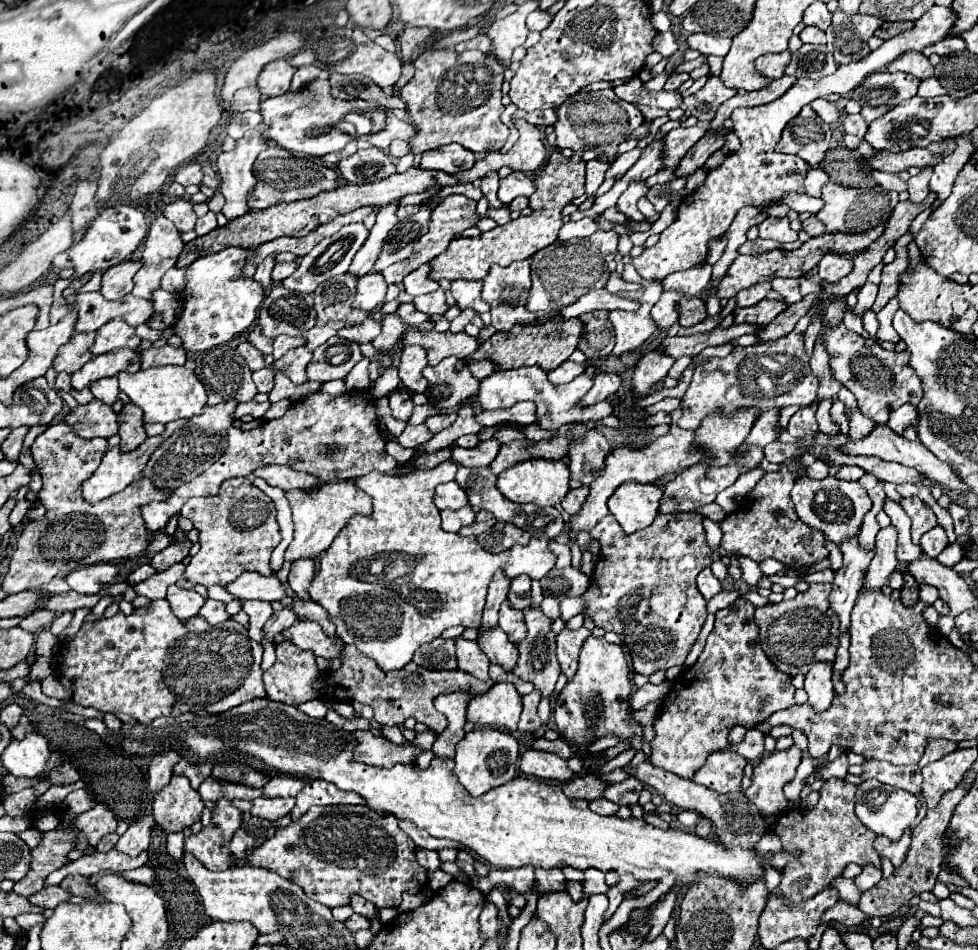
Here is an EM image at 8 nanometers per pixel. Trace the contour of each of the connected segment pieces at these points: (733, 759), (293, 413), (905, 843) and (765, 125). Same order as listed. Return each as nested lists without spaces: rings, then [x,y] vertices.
[[[716,751],[706,759],[706,765],[694,775],[692,781],[716,793],[734,793],[740,791],[744,767],[746,759],[736,751]]]
[[[316,391],[314,395],[294,403],[280,419],[266,421],[250,431],[230,427],[226,453],[200,477],[178,487],[172,493],[172,499],[146,505],[142,509],[142,517],[150,531],[164,529],[168,521],[180,513],[182,505],[190,497],[216,495],[222,481],[232,477],[248,477],[258,467],[266,465],[288,465],[296,471],[304,471],[318,477],[322,483],[358,479],[370,471],[392,473],[398,463],[384,451],[384,445],[386,443],[382,441],[378,429],[376,405],[372,401],[348,393],[334,399],[326,399],[326,393]]]
[[[904,831],[900,841],[896,841],[896,843],[888,843],[888,839],[876,837],[874,847],[876,847],[878,855],[888,857],[894,863],[894,867],[900,867],[900,863],[904,861],[904,857],[908,853],[908,847],[910,847],[910,831]]]
[[[934,5],[932,9],[928,9],[922,15],[922,19],[916,21],[916,25],[910,31],[904,31],[904,33],[884,41],[884,45],[878,47],[876,51],[872,51],[866,59],[856,61],[856,63],[848,63],[848,65],[840,65],[836,73],[822,77],[818,81],[798,79],[780,99],[776,99],[768,105],[734,109],[730,119],[734,121],[734,133],[742,141],[742,147],[736,153],[730,153],[722,161],[720,167],[708,171],[706,181],[680,203],[674,223],[666,231],[660,233],[660,241],[654,247],[644,249],[640,257],[632,259],[632,265],[636,267],[638,275],[646,281],[652,281],[652,279],[662,281],[670,273],[700,265],[706,261],[708,241],[714,237],[722,237],[728,231],[738,209],[742,209],[746,205],[778,203],[782,199],[782,195],[790,193],[790,191],[804,193],[804,175],[810,169],[810,165],[804,163],[802,159],[798,159],[796,155],[784,155],[784,153],[774,151],[786,123],[792,117],[796,117],[796,113],[804,105],[812,103],[818,97],[828,97],[832,93],[836,93],[836,95],[850,93],[852,89],[856,89],[862,83],[864,77],[868,77],[870,73],[874,73],[878,69],[888,67],[888,63],[892,63],[904,51],[922,51],[926,45],[942,41],[944,37],[950,35],[950,29],[952,29],[956,19],[958,19],[958,15],[950,7]]]

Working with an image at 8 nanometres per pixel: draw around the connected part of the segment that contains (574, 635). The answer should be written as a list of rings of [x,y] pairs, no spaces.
[[[564,627],[558,633],[558,637],[556,637],[556,643],[558,643],[556,653],[558,653],[558,661],[562,665],[562,673],[568,679],[572,679],[572,675],[576,673],[576,669],[578,669],[578,651],[580,651],[584,639],[590,637],[590,635],[592,635],[592,631],[586,629],[586,627],[580,627],[576,631]]]

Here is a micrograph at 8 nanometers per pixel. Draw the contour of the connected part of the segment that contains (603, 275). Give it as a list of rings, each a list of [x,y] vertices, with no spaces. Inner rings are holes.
[[[596,231],[584,239],[556,241],[550,247],[538,251],[530,257],[532,263],[532,289],[526,301],[526,309],[536,313],[538,317],[558,311],[560,307],[572,305],[580,295],[588,291],[602,289],[610,277],[610,261],[618,253],[618,233],[616,231]],[[580,273],[580,277],[578,277]]]

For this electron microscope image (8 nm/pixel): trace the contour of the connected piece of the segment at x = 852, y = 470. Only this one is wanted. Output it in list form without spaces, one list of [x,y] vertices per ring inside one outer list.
[[[840,467],[840,471],[838,471],[836,477],[846,479],[846,481],[858,481],[862,475],[864,475],[864,471],[858,469],[858,467]]]

